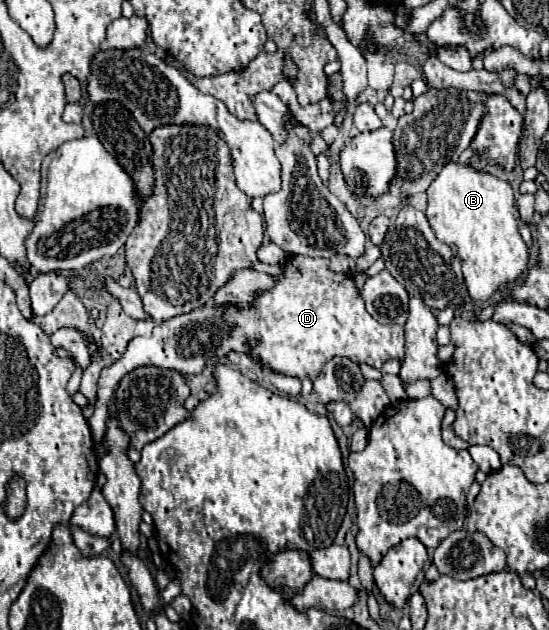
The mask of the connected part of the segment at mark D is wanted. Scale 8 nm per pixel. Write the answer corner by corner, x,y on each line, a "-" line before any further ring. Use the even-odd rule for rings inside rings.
294,256
290,258
284,268
282,268
282,276
274,278
276,286
270,292
262,292
256,296
256,300
252,302
250,308
240,308
236,310
236,306
204,306
198,310
192,310
188,314
182,316
174,316
162,324
158,324
152,332
152,336
136,336
124,356
114,362
109,367
105,367
98,380
98,408
94,410
94,416
88,420
90,424
90,432
92,438
96,442
96,446
102,442
102,436
106,432
106,412
108,412
108,402
112,396
112,388
120,382
120,378
124,374
128,374
130,370
142,368
142,366
158,366
158,368
170,368
170,370
180,370
182,374
198,374
202,372
204,364
208,358
216,358
216,356
224,356
230,350
236,352
248,352
246,340
256,340
256,358
266,364
268,368
280,372
280,374
288,374
288,376
298,376
300,380
308,374
310,378
316,378
318,372
322,370
324,362
334,358
334,356
344,356
350,358
354,362
364,362
370,364
374,368
382,368
384,362
388,360
404,360
404,330
402,326
394,324
394,326
384,326
378,324
364,308
364,302
354,286
354,280
346,274
336,274
328,270
328,260
324,258
306,258
306,256

